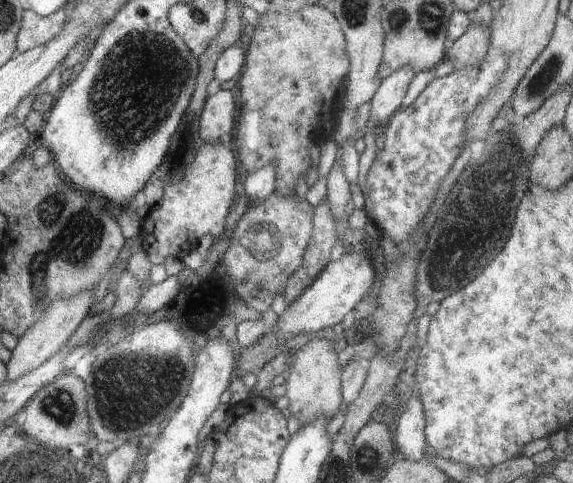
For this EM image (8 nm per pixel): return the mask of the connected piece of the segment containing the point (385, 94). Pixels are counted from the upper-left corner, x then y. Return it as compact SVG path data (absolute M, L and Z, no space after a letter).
M406 65L382 79L375 95L370 99L371 117L374 125L387 123L388 119L401 107L410 81L415 77L414 67Z

